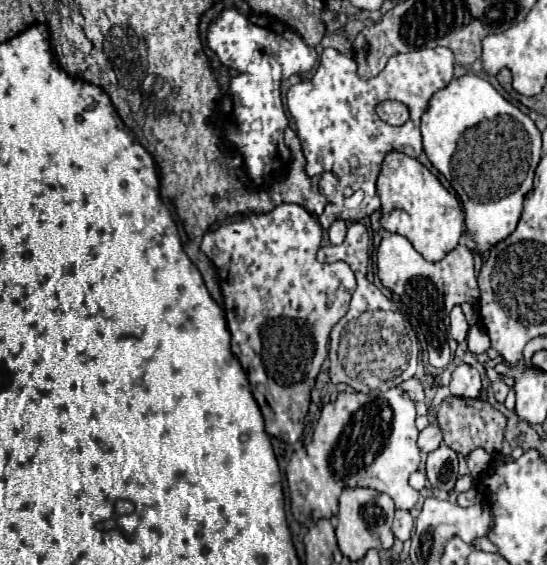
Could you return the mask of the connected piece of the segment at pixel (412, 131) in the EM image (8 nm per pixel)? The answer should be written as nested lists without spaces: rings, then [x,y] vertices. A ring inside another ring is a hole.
[[[436,46],[436,48],[422,48],[422,50],[414,50],[414,52],[406,52],[406,54],[396,54],[388,60],[386,68],[370,80],[362,80],[356,74],[356,60],[348,54],[340,54],[338,50],[326,48],[320,56],[320,64],[316,68],[316,72],[312,74],[310,80],[298,82],[294,86],[290,86],[288,94],[286,94],[286,106],[290,116],[296,122],[296,134],[302,142],[302,152],[306,158],[306,174],[318,176],[324,170],[332,170],[338,180],[340,180],[340,190],[342,194],[348,198],[352,196],[358,188],[364,190],[364,200],[358,208],[350,210],[344,206],[336,206],[336,204],[326,204],[322,216],[320,216],[320,224],[322,228],[330,228],[330,224],[336,218],[342,218],[346,222],[358,222],[364,216],[370,216],[372,212],[376,212],[380,208],[380,198],[376,194],[376,178],[380,174],[382,168],[382,160],[388,152],[404,152],[410,158],[418,158],[422,154],[422,134],[420,134],[420,118],[422,114],[428,110],[428,102],[430,98],[442,90],[444,86],[448,86],[448,82],[452,80],[452,72],[454,72],[454,54],[448,48]],[[386,100],[396,100],[402,102],[408,110],[410,110],[410,118],[406,124],[402,126],[388,126],[384,120],[380,120],[380,116],[376,114],[376,106],[386,102]]]

